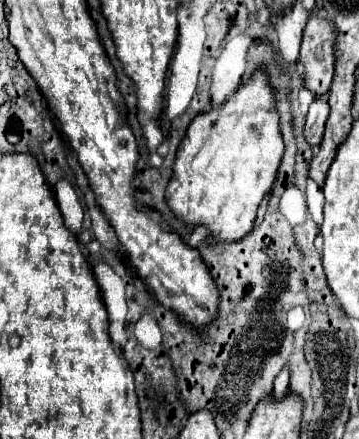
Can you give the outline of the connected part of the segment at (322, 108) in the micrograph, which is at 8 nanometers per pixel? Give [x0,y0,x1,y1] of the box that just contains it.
[303,95,329,149]

